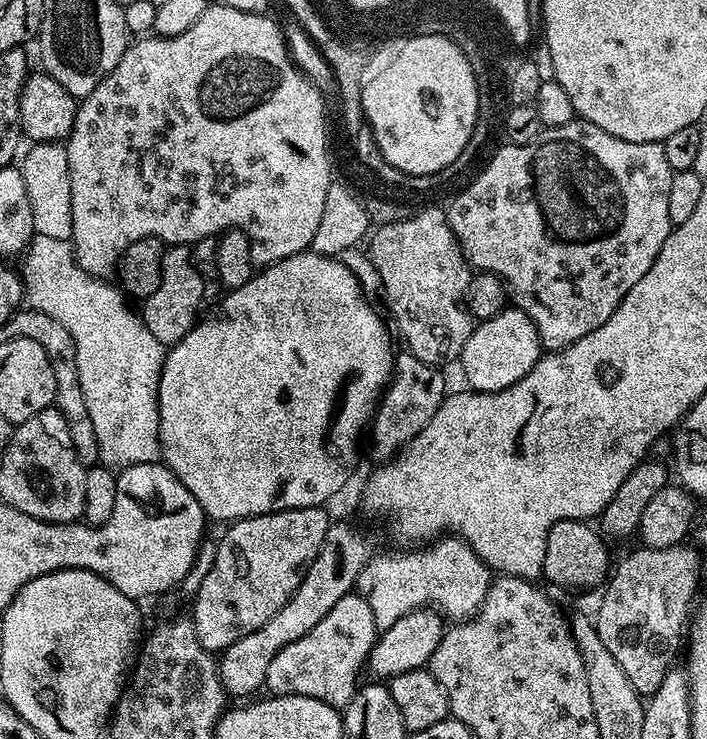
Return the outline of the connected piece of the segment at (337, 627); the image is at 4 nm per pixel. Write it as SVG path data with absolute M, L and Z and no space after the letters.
M358 594L343 596L338 606L334 606L334 610L330 610L330 614L326 614L326 618L322 618L322 622L314 626L314 630L310 630L310 634L302 634L298 642L290 642L290 646L278 650L278 655L274 657L274 662L270 662L270 670L266 674L267 691L274 696L318 698L318 702L326 702L331 708L342 710L351 702L352 695L357 690L361 679L360 671L365 671L377 635L378 629L374 616L370 614L370 606L366 606L366 602Z

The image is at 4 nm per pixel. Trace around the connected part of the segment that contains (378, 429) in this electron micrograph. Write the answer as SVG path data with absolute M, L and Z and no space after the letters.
M397 351L392 365L392 378L386 385L382 402L377 403L375 413L370 421L372 432L372 452L377 461L383 462L405 448L410 441L434 418L438 406L444 401L444 376L435 364L422 362L413 352Z

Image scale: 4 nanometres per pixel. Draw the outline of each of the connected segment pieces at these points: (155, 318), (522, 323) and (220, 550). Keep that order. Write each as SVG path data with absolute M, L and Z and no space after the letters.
M173 244L165 247L162 260L162 282L158 282L158 290L150 294L142 304L142 319L146 330L158 338L165 346L178 343L198 322L201 315L200 303L204 300L204 280L192 261L193 249L187 244Z
M506 306L494 318L479 321L473 327L466 346L460 352L458 364L464 367L467 387L473 392L497 392L514 386L540 361L542 345L534 322L521 308Z
M323 507L282 510L237 520L225 527L228 529L212 556L208 573L200 580L190 613L198 642L206 651L223 653L286 606L326 538L330 517L324 511Z

